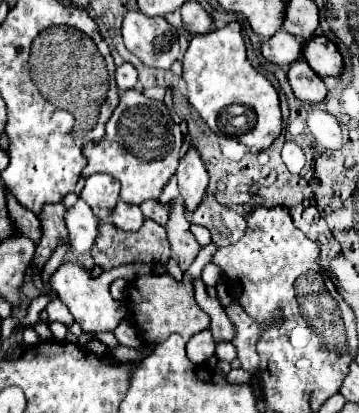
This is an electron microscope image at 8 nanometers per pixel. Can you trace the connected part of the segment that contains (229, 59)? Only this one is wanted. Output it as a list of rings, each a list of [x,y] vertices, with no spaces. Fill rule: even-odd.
[[[234,21],[206,35],[194,35],[182,59],[182,65],[184,65],[182,79],[186,81],[188,101],[192,107],[196,107],[196,111],[200,113],[200,117],[208,123],[212,131],[218,131],[218,125],[216,125],[218,111],[232,103],[240,103],[240,105],[252,107],[258,117],[256,127],[248,131],[246,135],[242,135],[244,145],[248,145],[254,151],[262,151],[278,139],[282,131],[280,99],[272,83],[250,65],[246,57],[246,43],[242,37],[240,23]]]

